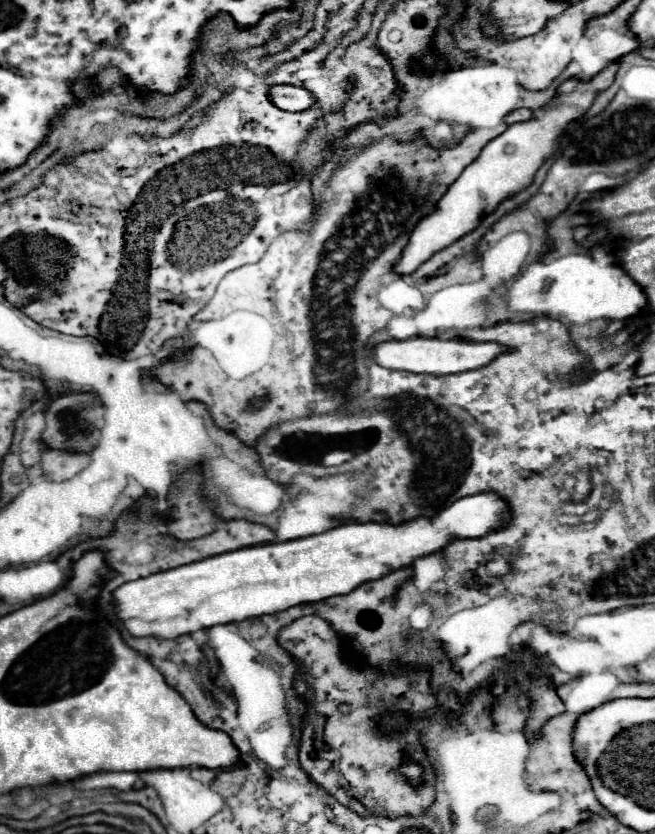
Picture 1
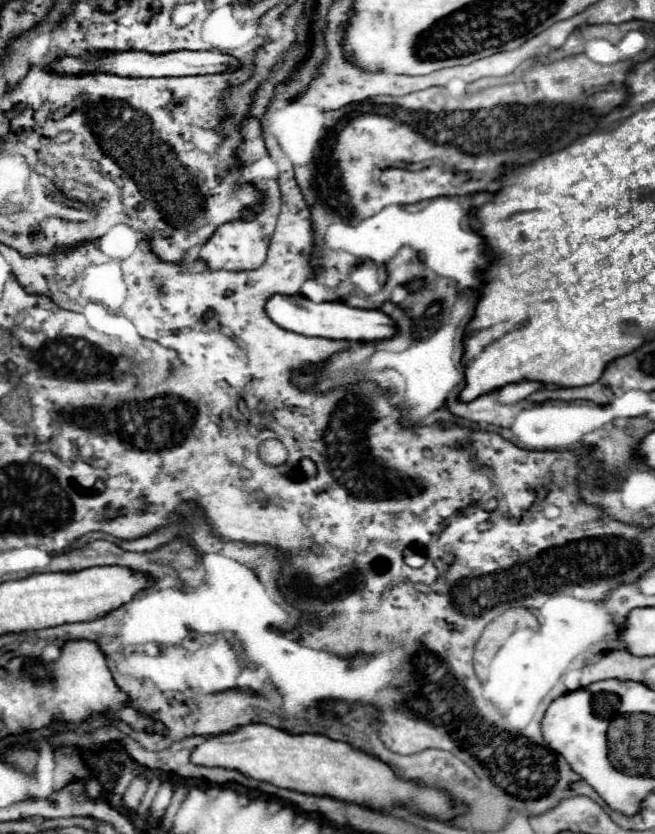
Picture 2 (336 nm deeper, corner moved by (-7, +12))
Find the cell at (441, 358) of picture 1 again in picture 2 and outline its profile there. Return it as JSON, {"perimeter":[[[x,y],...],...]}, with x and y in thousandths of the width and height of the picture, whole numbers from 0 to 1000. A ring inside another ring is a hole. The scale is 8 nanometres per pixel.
{"perimeter":[[[414,354],[405,363],[405,375],[411,382],[447,399],[496,406],[527,406],[527,409],[576,409],[603,402],[603,387],[576,371],[542,371],[518,361],[481,363],[463,354]]]}

